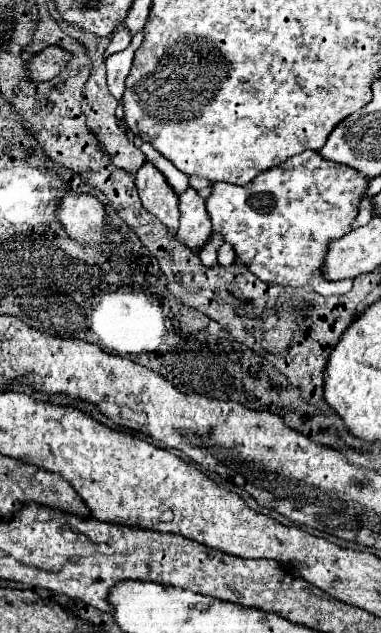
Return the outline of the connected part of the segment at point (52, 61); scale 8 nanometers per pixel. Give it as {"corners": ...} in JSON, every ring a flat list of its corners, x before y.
{"corners":[[46,47,44,51,36,53,32,59,26,61,28,77,30,81,48,81,58,75,66,63,70,61,70,53,66,53,62,47]]}

